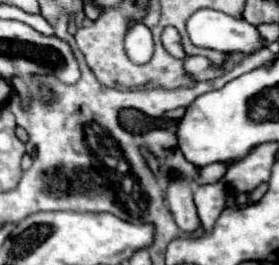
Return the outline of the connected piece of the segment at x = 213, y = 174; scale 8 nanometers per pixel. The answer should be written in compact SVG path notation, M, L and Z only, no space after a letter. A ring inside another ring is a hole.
M212 163L212 165L206 165L204 169L200 169L200 179L198 179L198 185L204 185L204 183L216 183L224 177L226 169L230 167L230 163Z

